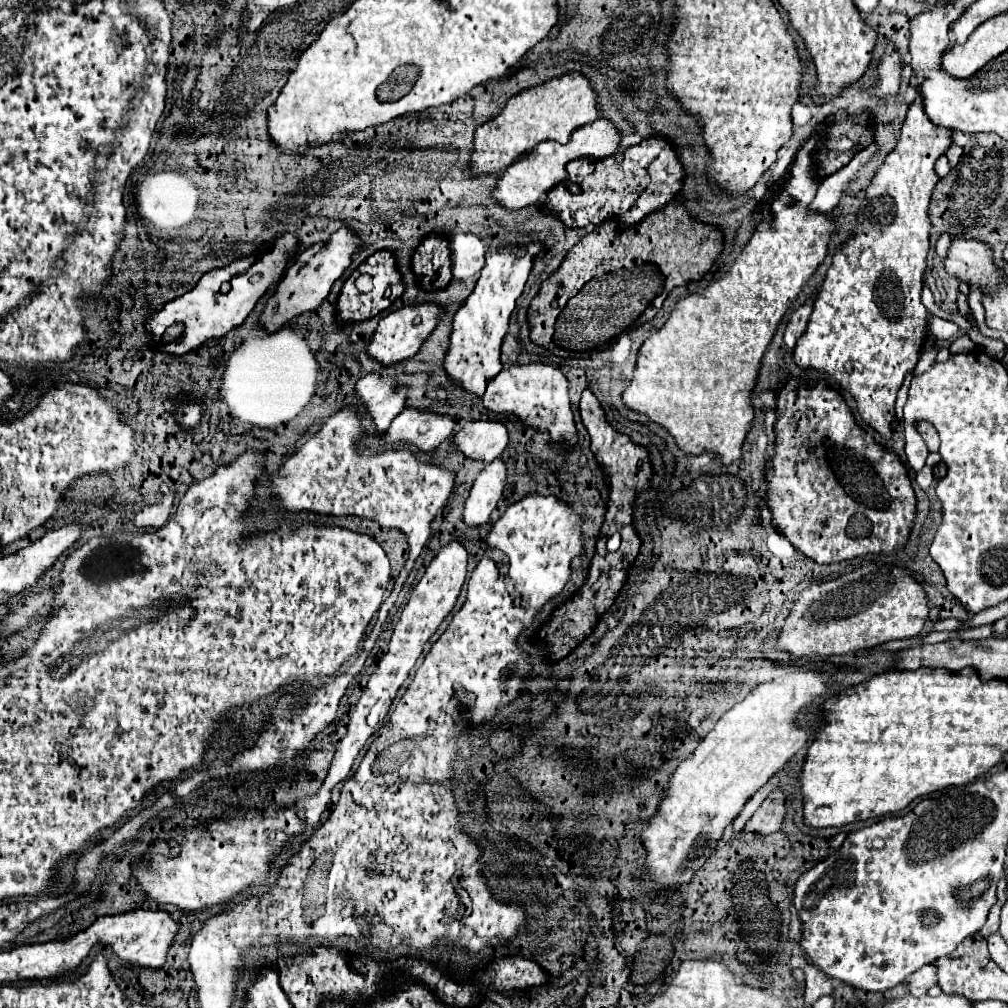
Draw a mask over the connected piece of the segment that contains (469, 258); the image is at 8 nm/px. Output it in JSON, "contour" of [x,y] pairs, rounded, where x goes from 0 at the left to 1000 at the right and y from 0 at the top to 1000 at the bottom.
{"contour":[[[454,231],[446,237],[448,249],[448,277],[462,279],[480,265],[480,241],[468,231]]]}

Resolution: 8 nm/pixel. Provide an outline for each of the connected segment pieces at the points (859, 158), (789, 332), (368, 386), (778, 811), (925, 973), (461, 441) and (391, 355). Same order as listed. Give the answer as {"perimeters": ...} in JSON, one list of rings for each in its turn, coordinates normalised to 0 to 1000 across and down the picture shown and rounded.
{"perimeters":[[[[867,142],[863,146],[859,146],[855,152],[847,154],[845,160],[835,166],[831,172],[825,172],[823,176],[819,176],[813,184],[812,184],[812,191],[808,195],[808,199],[804,201],[804,211],[823,211],[831,197],[835,195],[835,188],[839,188],[839,180],[843,180],[843,176],[847,176],[847,172],[851,172],[851,168],[863,160],[863,156],[867,154]]],[[[804,293],[792,307],[788,307],[784,311],[784,316],[782,316],[782,322],[778,326],[778,338],[780,338],[780,344],[782,348],[788,346],[792,334],[798,330],[800,322],[802,322],[802,316],[806,313],[806,299],[808,299],[808,293]]],[[[367,370],[357,374],[351,382],[353,396],[363,404],[377,432],[383,430],[389,416],[401,406],[403,400],[403,386],[397,384],[395,388],[391,388],[391,380],[393,378]]],[[[766,785],[752,805],[746,809],[746,813],[740,816],[740,824],[752,826],[752,828],[764,828],[774,822],[778,811],[778,789],[776,785]]],[[[917,957],[915,961],[911,961],[911,965],[907,965],[905,969],[899,969],[899,977],[901,977],[901,983],[907,989],[919,987],[921,981],[925,977],[929,977],[929,973],[927,973],[927,957]]],[[[466,418],[450,432],[450,443],[464,455],[486,459],[504,441],[504,428],[496,418]]],[[[423,301],[423,303],[409,303],[409,305],[399,305],[387,313],[383,313],[381,316],[377,316],[367,342],[365,342],[365,352],[379,360],[381,364],[387,364],[395,358],[407,356],[411,354],[411,350],[415,350],[419,338],[427,332],[427,326],[431,326],[431,322],[435,320],[435,314],[438,314],[438,307],[435,303]]]]}

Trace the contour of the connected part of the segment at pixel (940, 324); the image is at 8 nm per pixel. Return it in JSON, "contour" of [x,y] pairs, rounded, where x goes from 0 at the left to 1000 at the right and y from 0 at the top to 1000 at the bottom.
{"contour":[[[929,313],[922,317],[922,326],[931,337],[940,336],[950,331],[960,332],[958,326],[953,326],[946,319]]]}

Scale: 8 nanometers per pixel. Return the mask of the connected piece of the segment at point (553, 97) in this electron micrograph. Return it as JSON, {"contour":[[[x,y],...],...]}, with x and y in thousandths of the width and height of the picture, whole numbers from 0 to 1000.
{"contour":[[[562,72],[554,78],[548,78],[540,84],[522,88],[514,94],[510,94],[502,106],[498,108],[496,114],[492,114],[490,118],[478,122],[472,132],[470,132],[470,146],[468,146],[468,158],[466,158],[466,170],[468,176],[474,174],[486,174],[486,172],[498,172],[502,166],[506,166],[510,160],[514,160],[518,154],[524,154],[536,140],[556,140],[562,142],[567,134],[569,128],[583,124],[585,120],[593,118],[593,108],[591,108],[591,92],[587,88],[587,84],[575,74],[575,72]]]}

